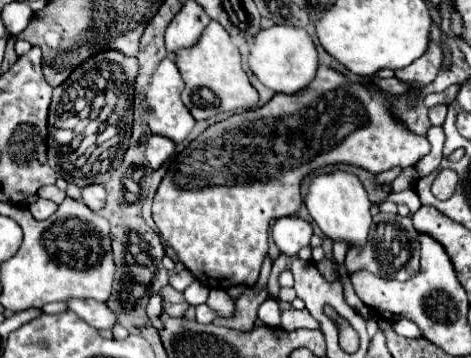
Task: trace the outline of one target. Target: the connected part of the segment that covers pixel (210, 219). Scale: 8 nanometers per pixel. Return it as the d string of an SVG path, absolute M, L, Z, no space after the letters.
M319 66L319 72L315 76L315 80L303 90L303 92L297 92L293 96L289 94L275 94L263 108L257 108L257 110L247 110L247 112L241 112L241 114L235 114L223 122L217 122L213 126L209 126L199 138L195 138L181 154L177 154L177 158L173 158L165 178L161 180L159 184L159 190L153 198L153 220L159 228L159 234L161 238L175 250L177 258L187 266L187 270L207 288L231 288L231 286L237 286L237 284L247 284L247 286L253 286L257 282L257 276L259 276L259 270L261 270L261 264L267 256L267 230L269 230L269 222L271 220L277 220L277 218L283 218L283 216L295 216L299 212L299 208L303 206L303 198L301 198L301 182L303 178L317 170L317 168L323 168L323 166L333 166L333 164L349 164L349 166L359 166L367 172L373 172L373 174L379 174L379 172L385 172L389 168L395 168L395 166L415 166L417 160L421 160L427 152L429 152L429 142L425 136L419 136L415 132L411 132L401 118L397 118L391 110L391 96L387 92L381 92L373 82L371 78L363 78L363 82L359 80L351 80L349 76L345 76L343 72L337 72L337 70L331 70L327 66Z

